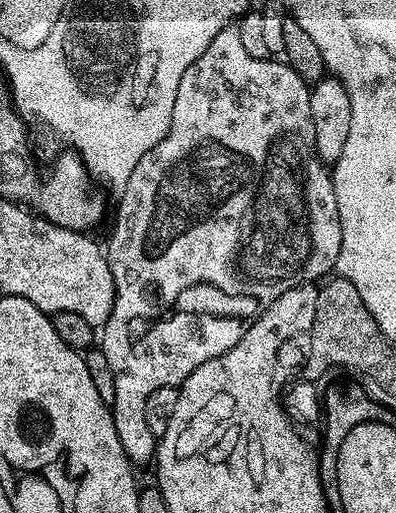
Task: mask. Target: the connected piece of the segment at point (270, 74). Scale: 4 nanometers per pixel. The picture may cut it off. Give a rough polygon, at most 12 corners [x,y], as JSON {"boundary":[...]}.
{"boundary":[[235,27],[119,195],[99,348],[147,399],[337,268],[310,86]]}

